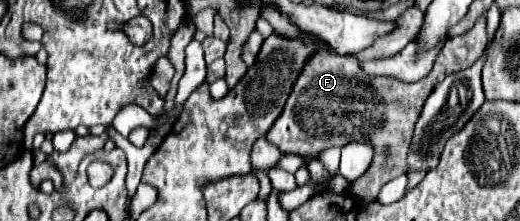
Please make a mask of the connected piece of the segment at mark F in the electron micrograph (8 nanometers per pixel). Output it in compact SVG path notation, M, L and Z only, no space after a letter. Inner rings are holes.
M480 17L468 33L446 39L432 71L416 83L402 83L388 77L368 77L360 69L360 63L356 59L340 57L332 51L318 51L302 67L284 105L284 111L274 121L266 139L282 153L296 153L302 157L308 157L308 153L312 153L312 157L318 157L320 151L334 145L342 147L348 141L372 141L372 145L376 147L376 157L368 171L360 179L350 183L350 195L362 205L374 203L382 185L394 177L400 177L406 171L408 147L412 143L414 125L432 89L446 75L458 73L474 65L482 55L484 47L486 17ZM384 149L390 149L388 157L384 157Z

